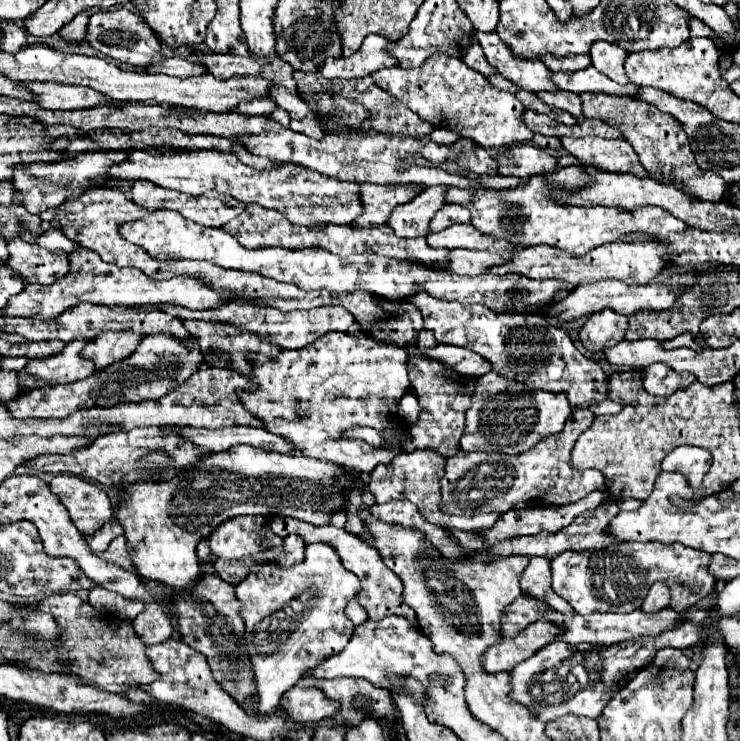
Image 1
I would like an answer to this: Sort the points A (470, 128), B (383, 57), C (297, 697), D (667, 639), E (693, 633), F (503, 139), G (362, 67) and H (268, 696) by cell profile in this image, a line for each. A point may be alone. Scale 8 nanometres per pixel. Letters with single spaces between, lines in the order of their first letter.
A F
B G
C
D E
H

